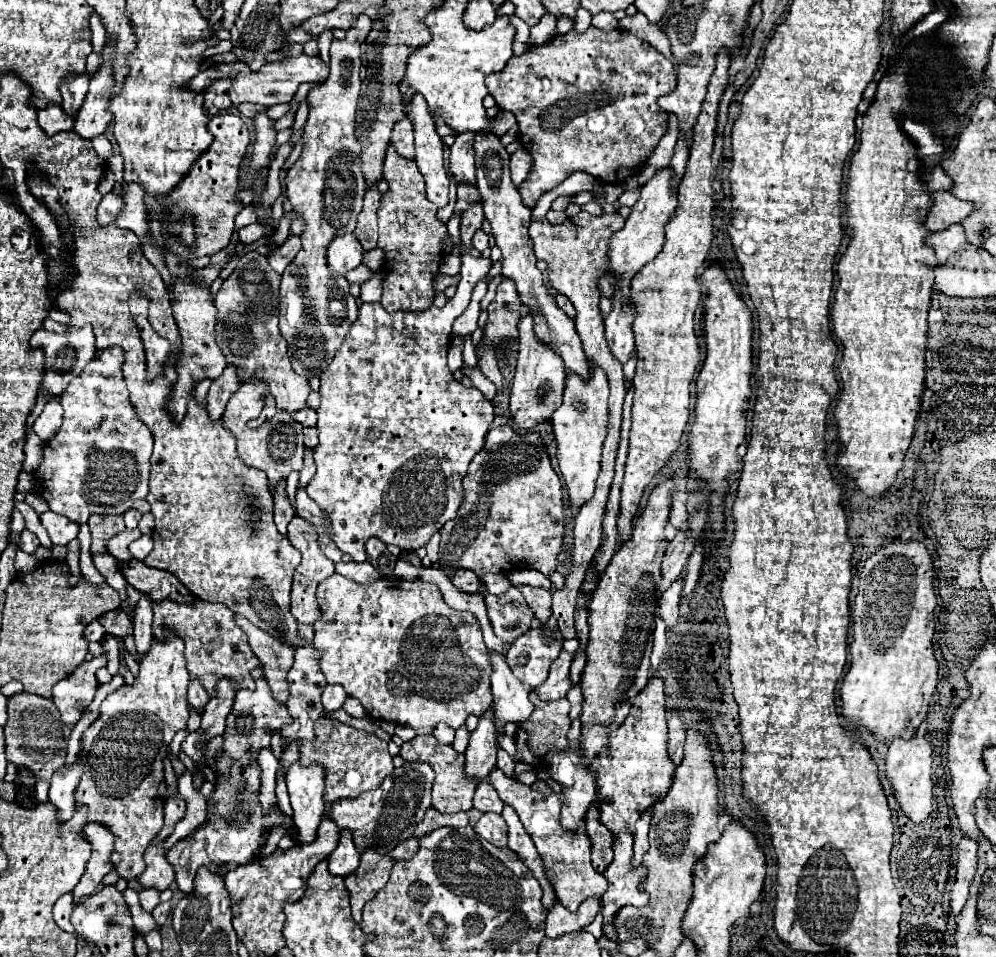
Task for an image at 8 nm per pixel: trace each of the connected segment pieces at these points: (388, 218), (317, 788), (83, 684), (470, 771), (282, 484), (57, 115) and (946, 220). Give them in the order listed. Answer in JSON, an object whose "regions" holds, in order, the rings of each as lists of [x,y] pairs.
{"regions":[[[[389,145],[387,155],[385,155],[383,179],[389,183],[389,191],[383,193],[381,207],[377,211],[377,215],[379,215],[377,247],[381,247],[383,253],[385,253],[381,305],[389,313],[395,313],[395,311],[425,311],[427,307],[433,305],[433,297],[435,297],[433,281],[435,281],[435,275],[439,273],[439,263],[441,263],[441,255],[443,255],[441,245],[443,245],[443,239],[447,237],[447,223],[437,219],[437,207],[433,207],[433,203],[425,197],[425,183],[423,183],[423,175],[419,173],[417,165],[411,159],[401,157],[393,145]]],[[[295,761],[287,769],[287,789],[293,807],[293,823],[299,831],[297,839],[299,843],[311,843],[325,811],[325,767],[319,763],[305,767],[301,761]]],[[[103,653],[99,657],[93,657],[91,661],[81,663],[81,667],[77,667],[71,675],[55,683],[53,701],[61,713],[61,719],[67,725],[75,725],[81,719],[79,703],[89,705],[93,701],[97,691],[95,671],[105,665],[107,665],[107,655]]],[[[493,707],[479,717],[477,729],[471,733],[469,747],[465,751],[465,773],[469,777],[483,779],[491,773],[497,761],[497,731],[493,725]]],[[[281,479],[277,483],[277,487],[273,491],[273,497],[275,497],[275,525],[285,535],[287,525],[295,515],[295,511],[291,507],[291,501],[289,501],[289,495],[287,495],[287,481],[285,479]]],[[[53,103],[53,105],[37,111],[37,113],[39,113],[39,125],[47,135],[53,135],[59,131],[73,131],[75,117],[67,115],[61,105]]],[[[937,191],[933,193],[933,207],[927,213],[925,227],[929,227],[931,231],[943,231],[953,223],[967,219],[969,213],[973,213],[973,203],[957,199],[951,191]]]]}

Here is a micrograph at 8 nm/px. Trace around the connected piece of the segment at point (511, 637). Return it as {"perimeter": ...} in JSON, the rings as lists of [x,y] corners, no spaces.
{"perimeter":[[[509,587],[505,595],[487,593],[485,605],[495,635],[505,643],[513,643],[519,635],[523,635],[535,617],[517,587]]]}

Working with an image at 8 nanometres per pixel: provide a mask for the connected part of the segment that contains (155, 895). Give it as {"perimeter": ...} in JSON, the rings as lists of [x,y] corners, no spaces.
{"perimeter":[[[141,889],[141,893],[139,893],[139,901],[141,901],[141,905],[143,905],[143,909],[145,911],[153,911],[157,905],[159,905],[159,891],[153,891],[153,889]]]}

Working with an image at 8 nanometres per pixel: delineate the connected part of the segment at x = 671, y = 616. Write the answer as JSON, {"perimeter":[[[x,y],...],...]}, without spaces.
{"perimeter":[[[677,577],[675,583],[663,593],[659,599],[659,615],[667,623],[667,627],[673,627],[679,617],[679,601],[681,601],[681,589],[683,589],[683,579]]]}

